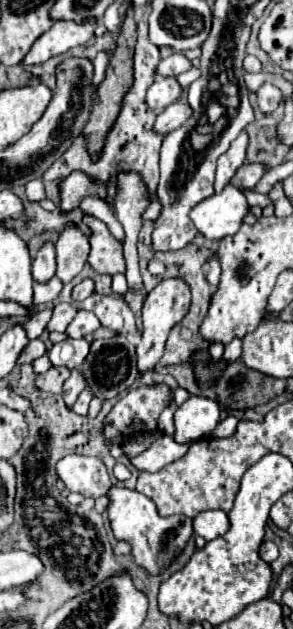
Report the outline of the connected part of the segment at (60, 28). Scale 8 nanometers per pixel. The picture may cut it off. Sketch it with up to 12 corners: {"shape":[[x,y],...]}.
{"shape":[[58,20],[24,64],[42,64],[94,36],[96,20]]}

